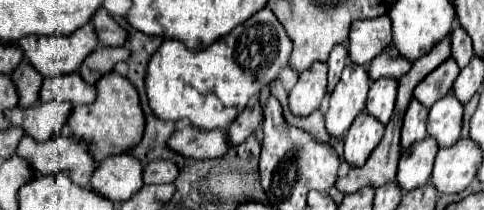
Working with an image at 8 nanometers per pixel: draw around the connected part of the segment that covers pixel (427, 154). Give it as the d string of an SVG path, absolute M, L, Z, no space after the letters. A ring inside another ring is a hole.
M427 136L421 142L411 144L407 150L403 150L403 156L399 160L399 172L397 182L403 190L413 190L423 186L431 178L433 160L439 146L435 138Z

